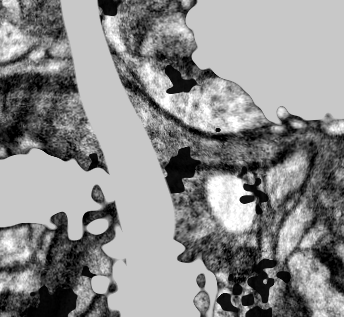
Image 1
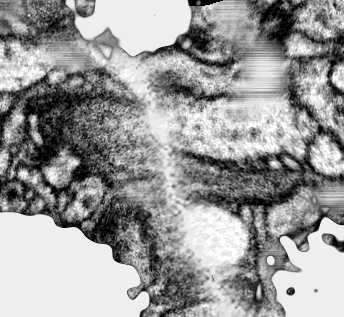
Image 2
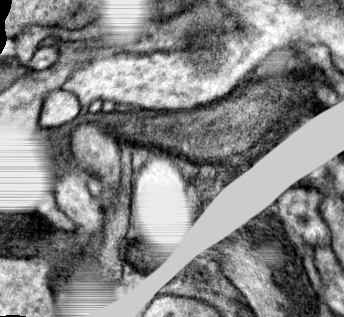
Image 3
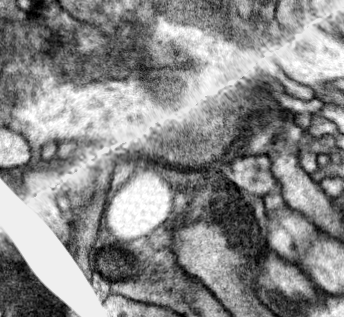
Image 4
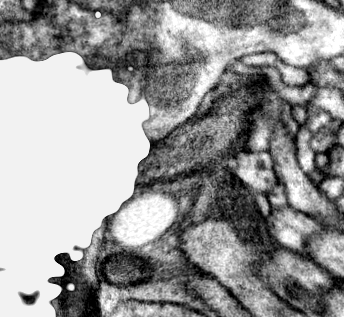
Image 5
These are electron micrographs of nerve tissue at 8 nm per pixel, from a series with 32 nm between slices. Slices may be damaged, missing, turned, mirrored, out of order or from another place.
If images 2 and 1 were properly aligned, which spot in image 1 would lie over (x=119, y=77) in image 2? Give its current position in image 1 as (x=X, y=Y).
(x=127, y=65)

